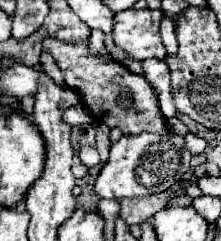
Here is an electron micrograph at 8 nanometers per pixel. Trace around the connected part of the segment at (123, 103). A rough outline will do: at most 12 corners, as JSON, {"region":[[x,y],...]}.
{"region":[[46,38],[66,84],[124,136],[168,134],[152,86],[88,44]]}

